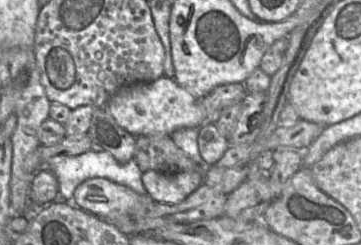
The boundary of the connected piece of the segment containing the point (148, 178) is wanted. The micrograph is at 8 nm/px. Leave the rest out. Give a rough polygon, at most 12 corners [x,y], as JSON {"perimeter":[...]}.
{"perimeter":[[206,171],[143,172],[148,195],[177,204],[205,181]]}

